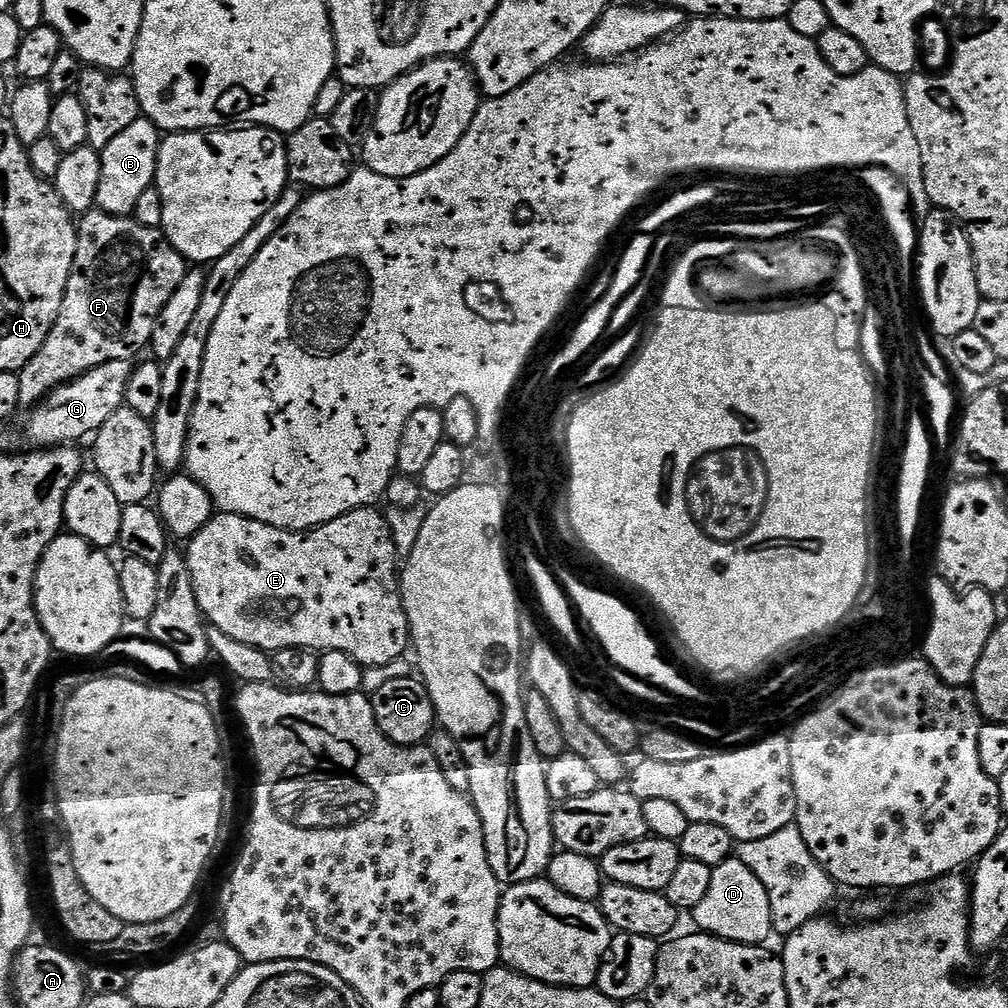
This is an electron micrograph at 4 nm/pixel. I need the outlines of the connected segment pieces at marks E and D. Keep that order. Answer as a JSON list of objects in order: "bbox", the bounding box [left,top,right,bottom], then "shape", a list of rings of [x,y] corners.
[{"bbox":[186,506,410,669],"shape":[[[369,506],[359,508],[350,514],[342,514],[342,518],[334,518],[334,522],[326,522],[322,526],[312,528],[308,532],[287,532],[281,528],[275,528],[269,524],[263,524],[257,520],[251,520],[245,516],[236,516],[233,512],[220,512],[213,515],[210,522],[206,522],[206,526],[202,526],[202,530],[198,530],[198,534],[187,541],[186,555],[188,565],[190,566],[190,578],[194,582],[194,594],[198,598],[198,606],[200,611],[204,613],[204,619],[211,627],[222,630],[222,634],[230,634],[230,638],[238,638],[238,642],[246,642],[246,646],[254,646],[260,648],[266,653],[274,653],[283,648],[310,648],[313,652],[319,654],[321,652],[329,652],[330,650],[342,650],[342,654],[350,654],[350,658],[354,658],[358,663],[364,665],[365,669],[377,668],[378,666],[386,666],[390,662],[401,659],[405,655],[404,651],[409,651],[410,648],[410,633],[408,631],[408,619],[406,618],[406,610],[402,606],[402,598],[400,597],[400,577],[398,575],[398,557],[395,550],[394,538],[391,537],[390,526],[385,520],[383,511],[375,512],[375,507]]]},{"bbox":[690,858,773,945],"shape":[[[739,858],[722,862],[713,868],[710,878],[710,891],[698,906],[691,909],[690,916],[696,919],[699,931],[729,940],[735,944],[763,945],[767,936],[773,935],[770,918],[770,898],[766,898],[766,886],[758,882],[758,874],[750,870]]]}]

